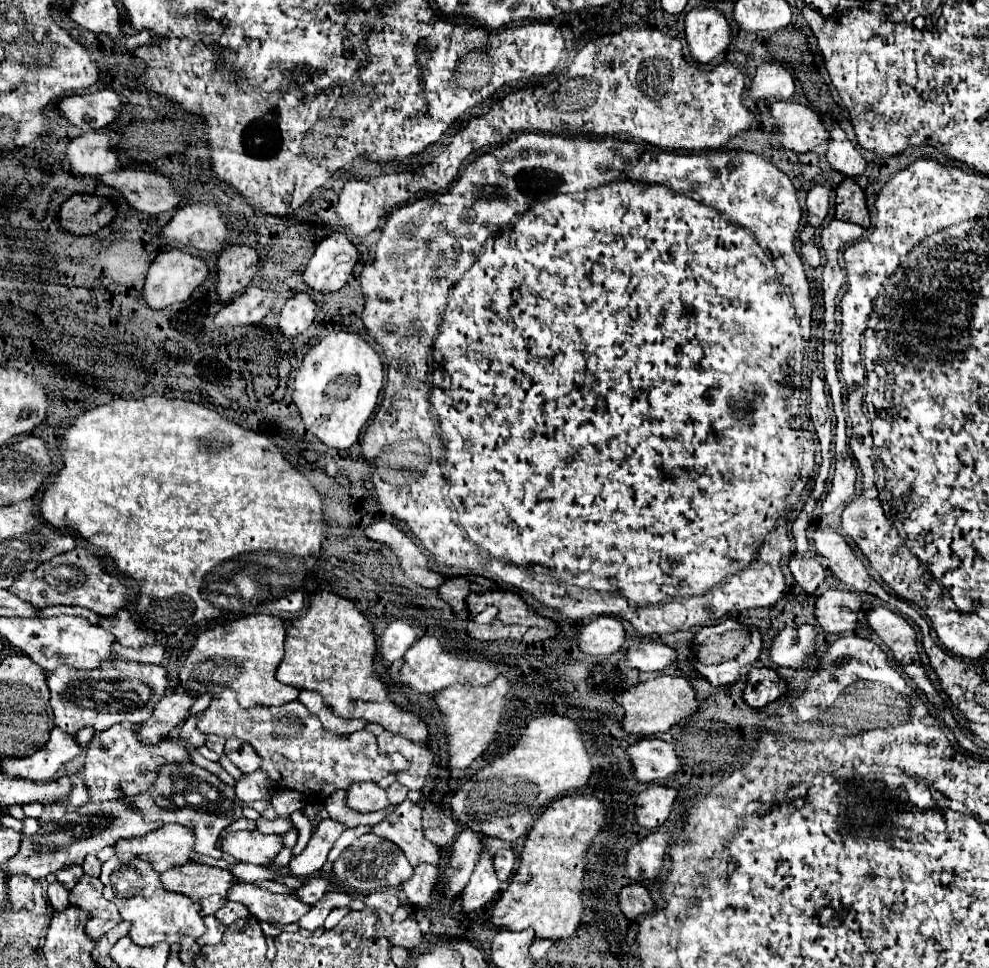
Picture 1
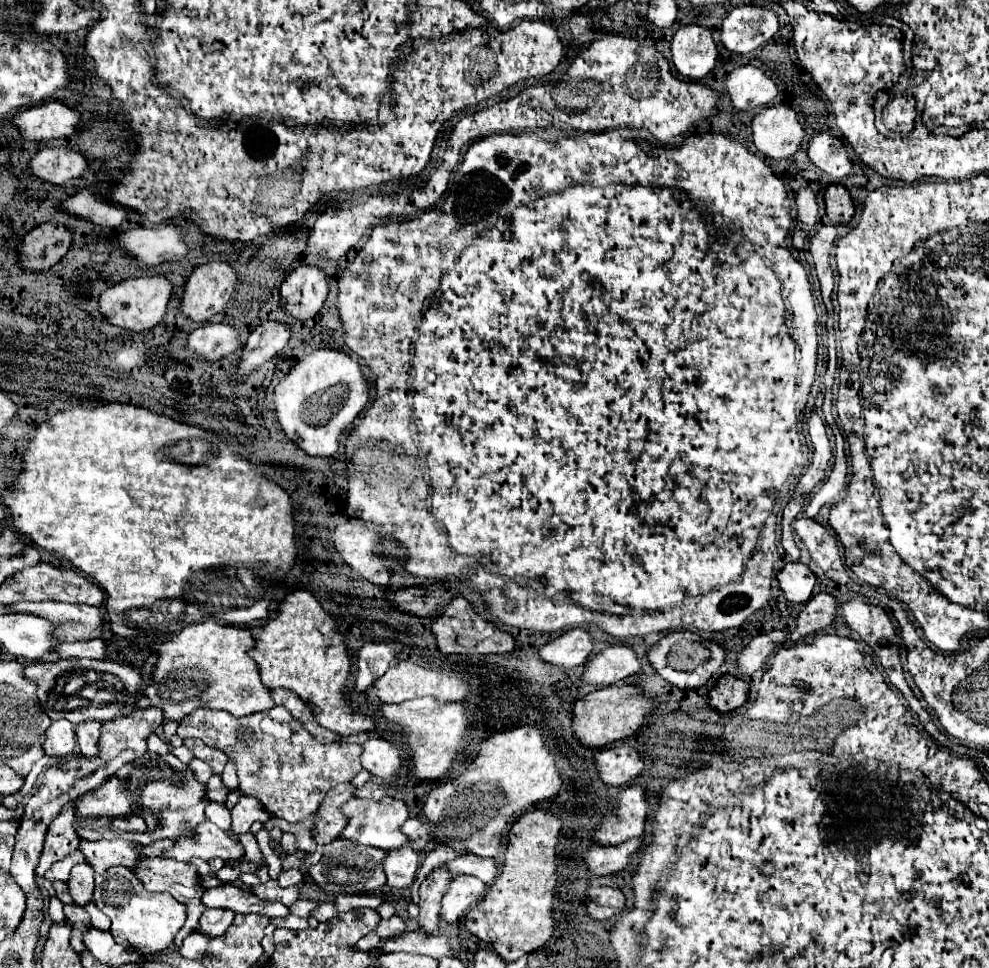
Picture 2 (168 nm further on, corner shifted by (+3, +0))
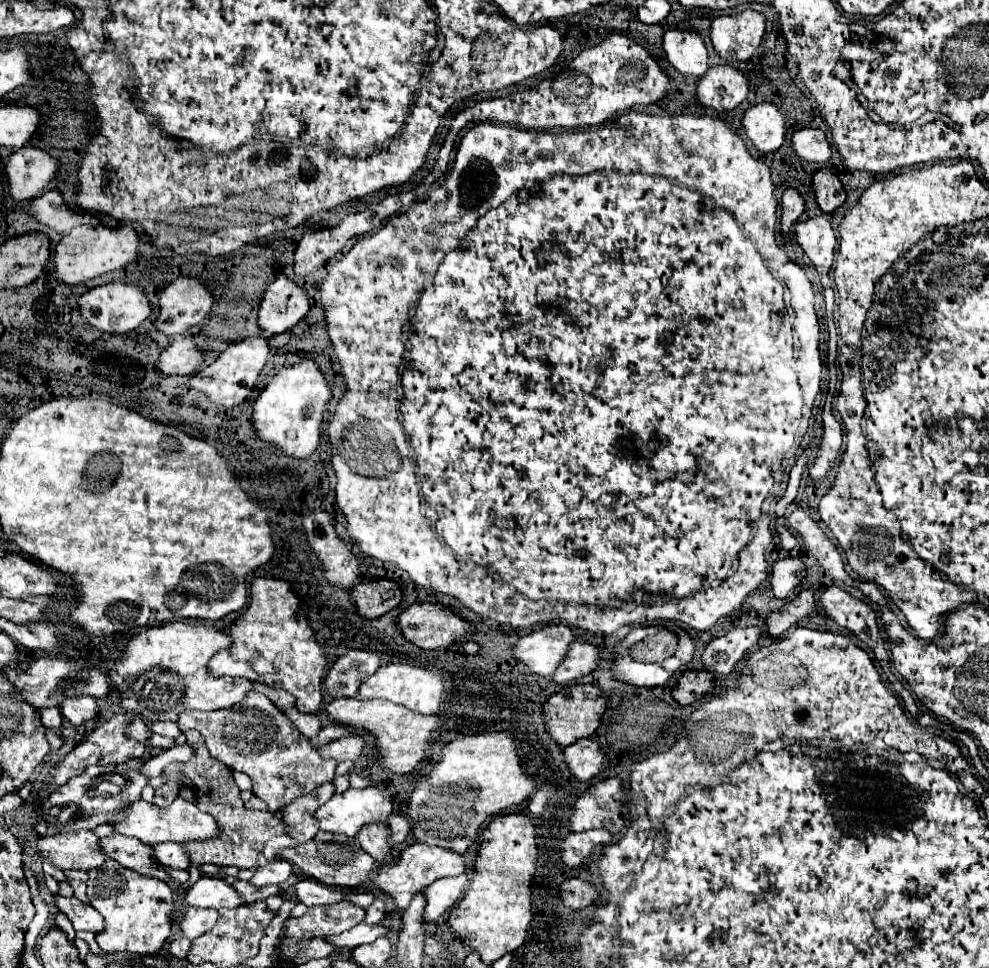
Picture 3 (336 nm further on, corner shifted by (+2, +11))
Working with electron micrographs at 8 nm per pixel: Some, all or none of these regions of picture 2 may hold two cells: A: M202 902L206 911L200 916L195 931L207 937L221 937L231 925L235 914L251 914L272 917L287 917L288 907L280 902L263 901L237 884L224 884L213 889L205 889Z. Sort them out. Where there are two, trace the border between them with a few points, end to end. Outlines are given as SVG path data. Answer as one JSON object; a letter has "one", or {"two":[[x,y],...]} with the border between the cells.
{"A":{"two":[[207,908],[228,908],[234,914]]}}

